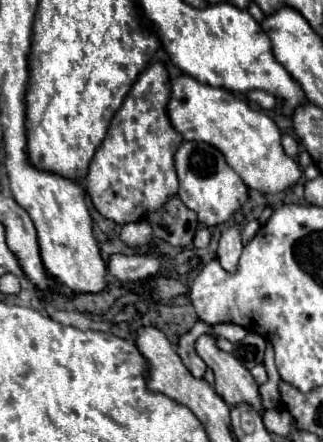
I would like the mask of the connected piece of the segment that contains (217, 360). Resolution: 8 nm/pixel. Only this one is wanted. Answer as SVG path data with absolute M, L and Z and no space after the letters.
M201 335L195 343L199 357L207 363L207 367L215 373L215 391L223 397L229 407L237 407L241 403L251 405L261 417L265 407L261 405L259 385L255 383L253 375L229 353L217 349L215 339L209 335Z

